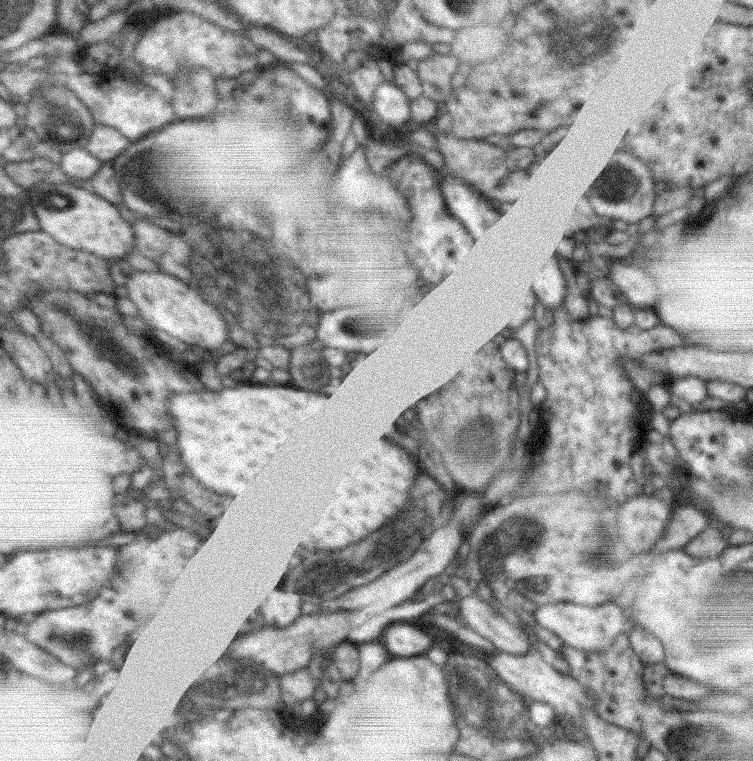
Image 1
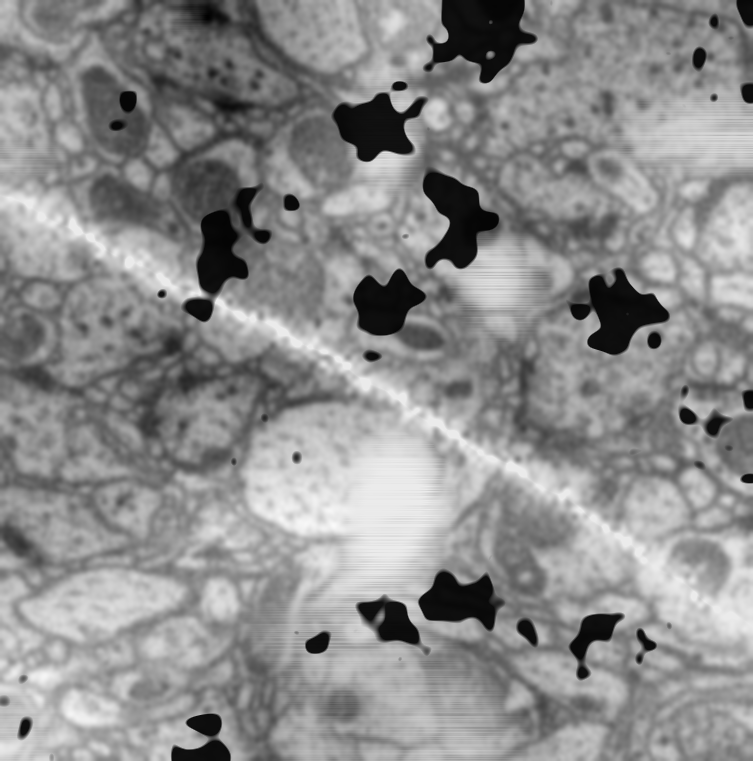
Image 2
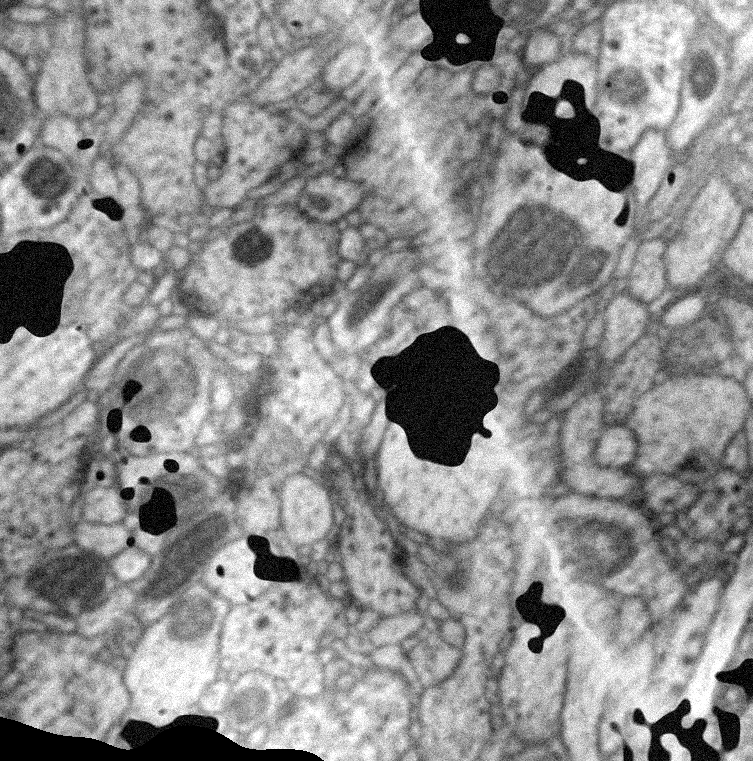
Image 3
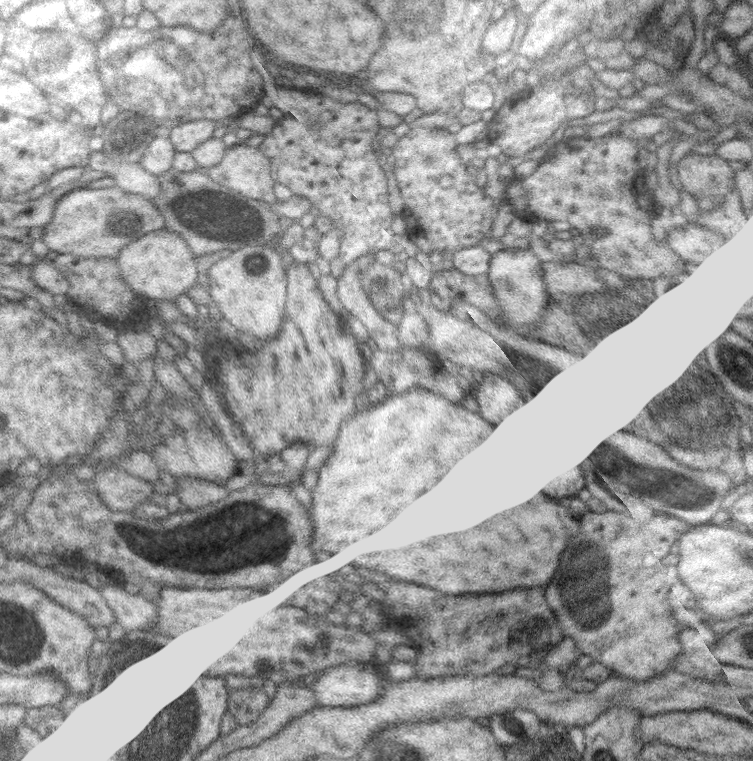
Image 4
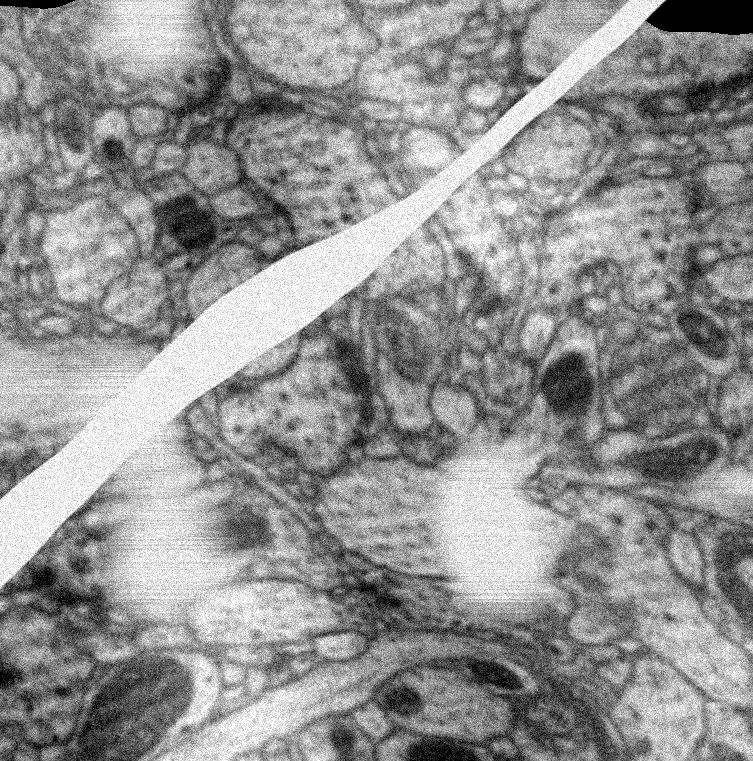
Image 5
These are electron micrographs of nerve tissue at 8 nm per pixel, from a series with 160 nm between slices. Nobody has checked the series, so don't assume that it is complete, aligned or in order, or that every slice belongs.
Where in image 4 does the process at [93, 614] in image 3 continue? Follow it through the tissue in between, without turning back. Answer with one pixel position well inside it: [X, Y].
[130, 178]

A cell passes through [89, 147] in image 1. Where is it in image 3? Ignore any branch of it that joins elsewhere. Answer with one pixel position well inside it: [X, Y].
[106, 541]

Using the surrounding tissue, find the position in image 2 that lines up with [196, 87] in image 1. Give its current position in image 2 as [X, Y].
[242, 110]

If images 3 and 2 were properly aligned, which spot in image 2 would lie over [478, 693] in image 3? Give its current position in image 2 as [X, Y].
[108, 548]

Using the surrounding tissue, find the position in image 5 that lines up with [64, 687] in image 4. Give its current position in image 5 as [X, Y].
[53, 725]

